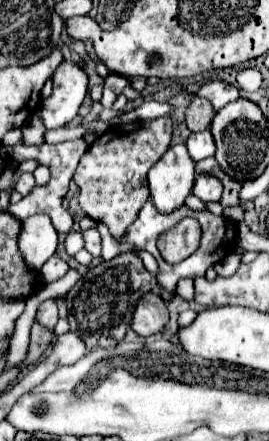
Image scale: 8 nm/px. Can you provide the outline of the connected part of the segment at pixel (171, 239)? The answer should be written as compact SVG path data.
M184 217L178 225L164 231L160 237L160 255L168 263L178 263L192 255L200 245L202 229L200 223L192 217Z

